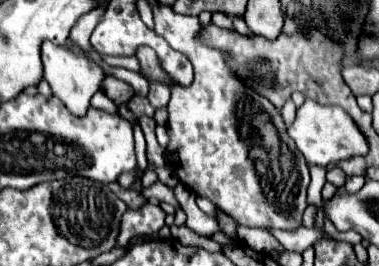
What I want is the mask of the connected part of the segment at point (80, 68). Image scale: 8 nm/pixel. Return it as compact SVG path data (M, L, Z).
M45 44L41 46L41 58L45 66L45 80L49 82L53 94L63 100L63 104L73 112L75 116L85 116L93 94L101 88L101 82L105 78L103 68L89 56L75 56L67 48L57 48L55 44Z

